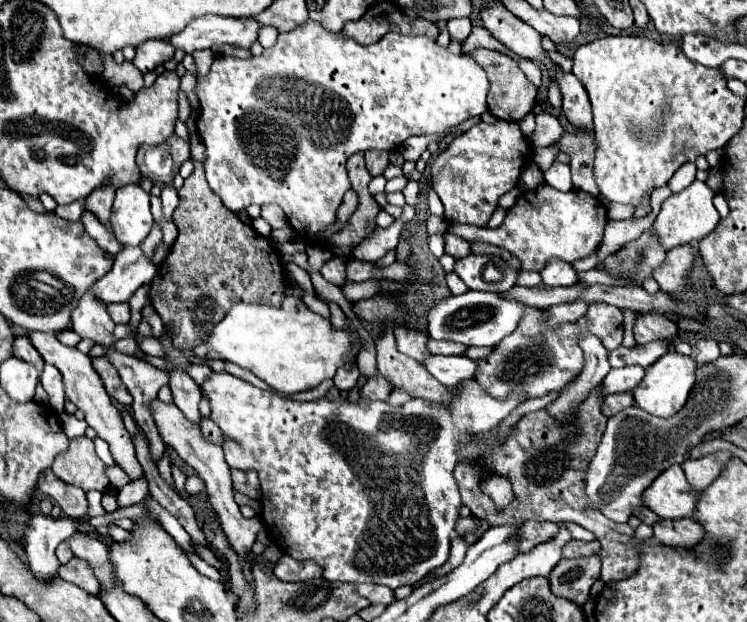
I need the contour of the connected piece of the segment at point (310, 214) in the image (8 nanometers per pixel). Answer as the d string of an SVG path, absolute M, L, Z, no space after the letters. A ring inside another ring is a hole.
M309 20L291 32L279 34L277 44L273 48L263 50L261 56L253 56L249 60L241 60L241 58L233 58L233 56L217 56L215 62L211 64L211 72L197 84L197 96L201 102L197 130L205 144L205 162L203 162L205 176L207 176L211 190L223 200L223 204L231 212L237 214L251 204L263 206L263 204L273 202L283 208L289 224L293 226L293 230L297 234L305 234L305 236L309 236L309 240L321 240L319 236L325 236L325 232L337 222L337 210L343 202L343 194L351 188L351 182L349 182L349 176L345 170L345 162L349 156L353 156L355 152L361 152L361 150L371 150L371 148L395 150L411 136L443 134L449 128L455 128L461 122L469 120L471 116L481 116L487 110L487 102L485 102L487 90L489 90L487 74L473 58L453 54L449 48L439 46L435 40L431 40L427 36L403 36L403 34L389 32L379 42L361 46L355 40L345 38L343 34L335 34L335 32L319 28L317 22Z

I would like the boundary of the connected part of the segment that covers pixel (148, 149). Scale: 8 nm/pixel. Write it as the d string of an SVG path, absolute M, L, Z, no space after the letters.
M177 134L157 146L141 146L137 151L137 166L145 178L171 184L179 166L189 160L189 142Z

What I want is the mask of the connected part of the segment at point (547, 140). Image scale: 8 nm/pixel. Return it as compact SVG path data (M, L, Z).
M539 112L537 114L537 128L531 134L529 142L533 146L551 146L555 144L563 134L563 128L559 124L559 120L555 116L551 116L549 112Z

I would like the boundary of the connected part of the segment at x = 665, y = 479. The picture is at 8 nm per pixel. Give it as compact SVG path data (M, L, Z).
M669 466L659 478L645 490L645 504L661 518L695 520L699 492L691 492L691 484L685 478L681 466Z

